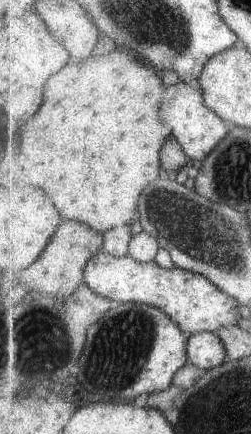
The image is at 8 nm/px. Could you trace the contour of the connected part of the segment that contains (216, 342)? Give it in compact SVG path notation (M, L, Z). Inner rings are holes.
M199 331L188 337L188 360L203 372L220 367L227 358L224 340L217 332Z

